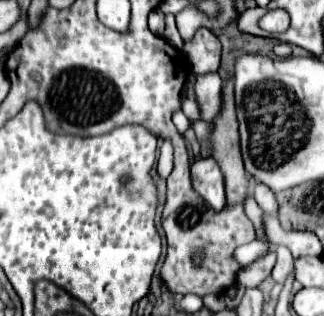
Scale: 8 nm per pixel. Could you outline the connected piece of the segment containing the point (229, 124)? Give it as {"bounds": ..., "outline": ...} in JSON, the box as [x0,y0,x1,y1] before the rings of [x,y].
{"bounds":[212,81,248,203],"outline":[[[232,81],[224,83],[224,89],[222,89],[222,111],[214,121],[212,149],[214,149],[212,157],[216,157],[224,173],[228,203],[242,203],[248,195],[248,177],[240,157]]]}

